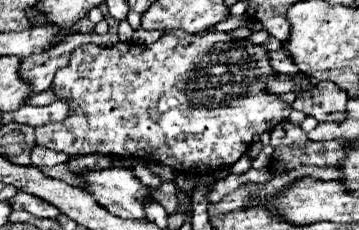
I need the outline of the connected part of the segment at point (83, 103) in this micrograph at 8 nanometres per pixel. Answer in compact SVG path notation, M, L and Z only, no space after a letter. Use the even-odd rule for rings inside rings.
M179 28L165 32L155 44L141 46L119 42L111 48L85 44L71 52L71 60L53 80L55 100L67 100L71 114L59 124L37 126L37 144L69 156L109 154L133 156L175 168L179 174L201 176L223 166L233 166L251 146L253 136L273 130L283 120L301 124L307 116L293 110L279 96L261 90L273 78L267 50L249 40L231 40L227 32L185 34Z

